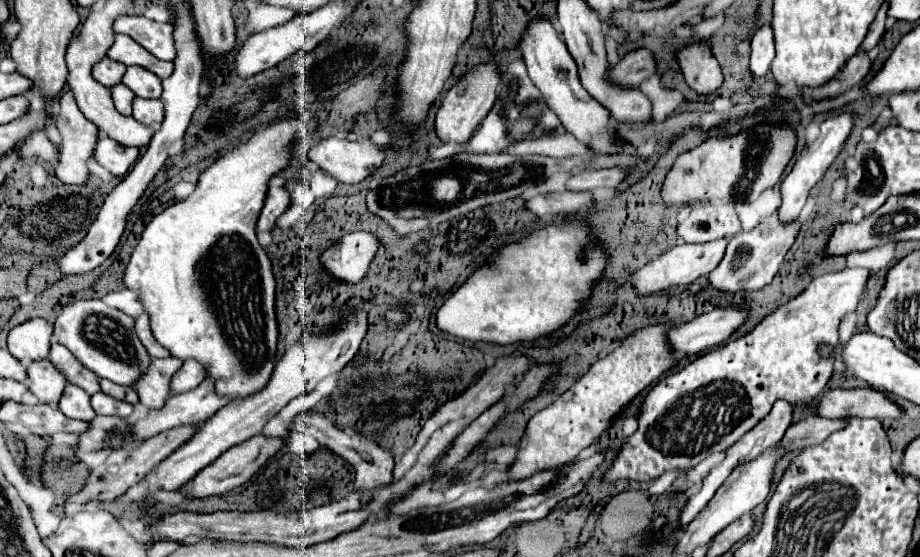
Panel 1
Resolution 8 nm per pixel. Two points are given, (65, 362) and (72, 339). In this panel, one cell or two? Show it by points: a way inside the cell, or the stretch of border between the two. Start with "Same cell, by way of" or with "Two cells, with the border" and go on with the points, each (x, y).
Two cells, with the border (52, 342), (62, 344), (62, 346), (68, 348), (76, 357), (76, 360), (82, 366), (85, 366), (85, 369), (91, 370), (96, 374), (99, 379)

